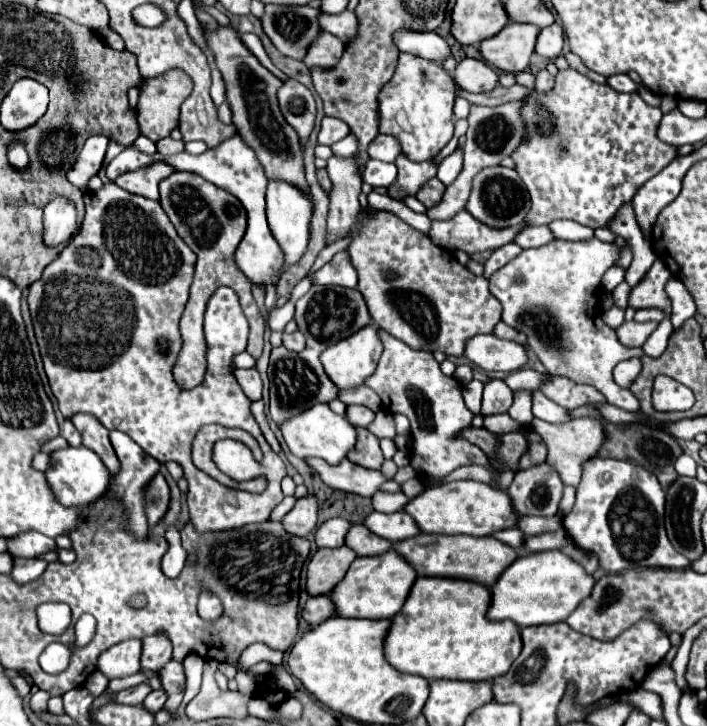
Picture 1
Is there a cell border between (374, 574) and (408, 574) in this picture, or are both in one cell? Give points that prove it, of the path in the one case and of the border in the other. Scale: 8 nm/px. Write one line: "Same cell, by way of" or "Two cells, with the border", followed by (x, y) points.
Same cell, by way of (402, 568)

